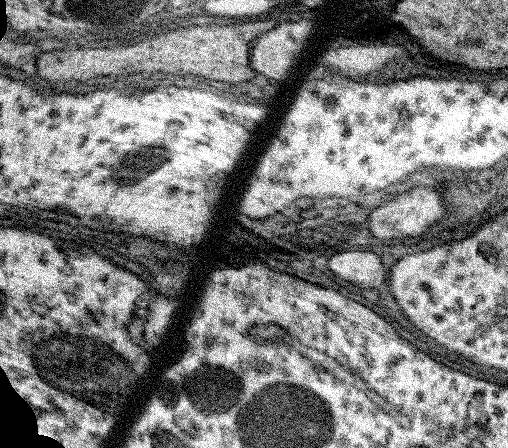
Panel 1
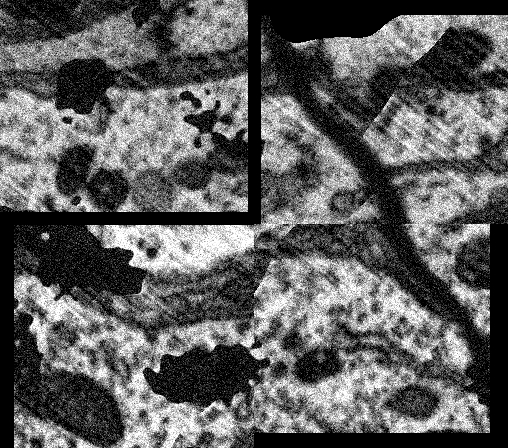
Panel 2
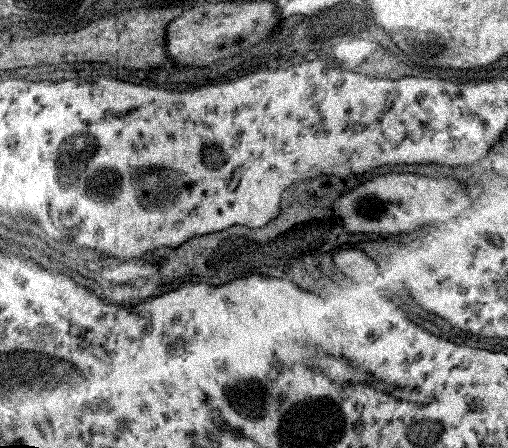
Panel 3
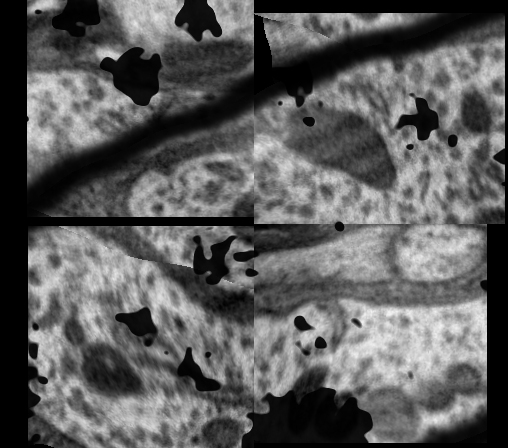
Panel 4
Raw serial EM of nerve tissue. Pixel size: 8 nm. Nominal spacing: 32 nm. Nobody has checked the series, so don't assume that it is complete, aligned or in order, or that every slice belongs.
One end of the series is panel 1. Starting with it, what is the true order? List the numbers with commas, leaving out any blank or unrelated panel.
1, 3, 4, 2

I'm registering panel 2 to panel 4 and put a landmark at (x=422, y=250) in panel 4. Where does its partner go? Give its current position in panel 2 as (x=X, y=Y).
(x=208, y=20)

